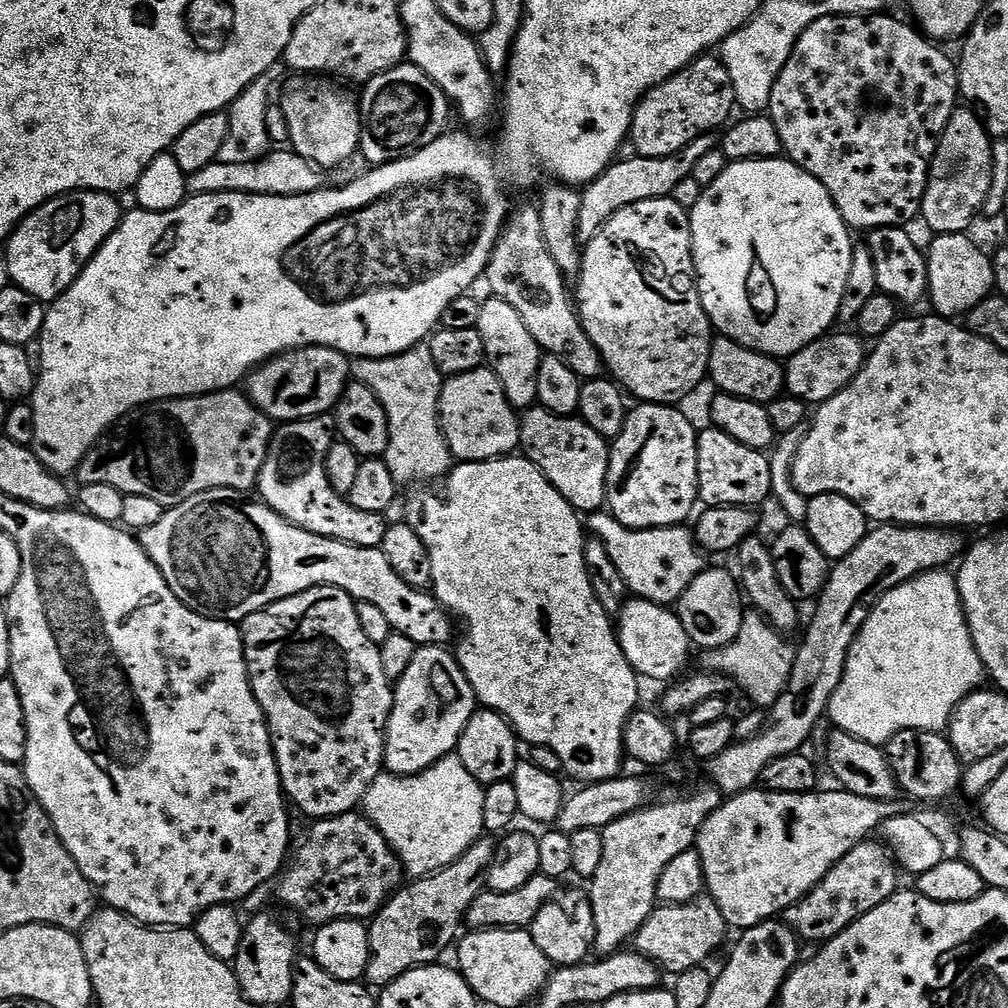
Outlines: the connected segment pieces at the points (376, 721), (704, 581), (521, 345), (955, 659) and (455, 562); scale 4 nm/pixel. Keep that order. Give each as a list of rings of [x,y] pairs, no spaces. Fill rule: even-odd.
[[[322,586],[274,602],[269,608],[263,608],[250,614],[242,622],[244,657],[248,663],[250,686],[258,706],[262,706],[262,714],[268,723],[268,733],[272,739],[280,785],[284,788],[285,797],[293,805],[296,803],[306,815],[312,816],[313,821],[324,820],[327,816],[337,816],[359,809],[365,794],[370,790],[372,783],[382,775],[384,768],[384,738],[388,730],[388,719],[392,713],[394,684],[393,681],[386,678],[386,670],[382,670],[380,646],[370,642],[370,638],[366,638],[366,634],[362,630],[362,622],[358,622],[356,606],[357,601],[353,600],[350,594],[346,594],[346,590],[334,586]]]
[[[705,567],[690,582],[690,586],[680,595],[678,601],[678,615],[682,626],[686,626],[686,634],[697,649],[715,650],[724,648],[742,630],[742,622],[746,615],[745,609],[740,609],[742,604],[742,589],[733,573],[727,567]]]
[[[487,300],[482,304],[482,314],[478,317],[477,330],[482,334],[482,342],[486,342],[486,364],[502,382],[506,398],[517,410],[527,410],[536,404],[538,394],[538,366],[542,359],[542,349],[534,342],[534,334],[526,330],[526,322],[522,322],[522,314],[510,306],[510,302]]]
[[[948,570],[924,572],[899,584],[873,604],[862,630],[850,646],[842,682],[838,682],[838,690],[830,698],[826,716],[836,723],[833,725],[839,731],[877,746],[887,745],[891,736],[907,728],[943,733],[955,708],[985,680],[986,671],[971,640],[960,603],[957,577]]]
[[[520,454],[501,456],[499,460],[457,463],[452,471],[443,477],[439,486],[420,486],[412,491],[416,490],[417,492],[410,493],[408,500],[406,499],[406,522],[414,530],[414,534],[418,534],[422,542],[426,542],[432,571],[431,591],[459,623],[460,620],[464,623],[464,633],[460,636],[460,645],[454,648],[454,655],[466,674],[477,701],[487,711],[497,712],[499,716],[504,717],[523,743],[525,740],[528,746],[541,744],[554,750],[554,754],[562,758],[564,772],[577,776],[580,782],[613,780],[621,775],[620,763],[626,760],[624,727],[630,714],[637,711],[641,681],[630,662],[626,662],[626,654],[622,654],[613,617],[609,616],[606,610],[602,610],[598,598],[594,598],[594,586],[590,586],[584,557],[586,528],[582,523],[581,513],[572,508],[570,502],[566,502],[566,498],[558,494],[558,490],[554,490],[554,486],[544,477],[542,470],[538,470],[538,466],[534,466]]]

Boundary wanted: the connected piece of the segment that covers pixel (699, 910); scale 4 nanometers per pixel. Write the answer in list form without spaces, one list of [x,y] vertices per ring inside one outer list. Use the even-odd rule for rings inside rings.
[[[702,894],[685,904],[660,904],[652,909],[650,918],[642,922],[634,937],[635,951],[650,958],[665,973],[679,974],[707,965],[708,959],[724,944],[730,935],[726,918],[718,910],[718,902],[707,894]]]

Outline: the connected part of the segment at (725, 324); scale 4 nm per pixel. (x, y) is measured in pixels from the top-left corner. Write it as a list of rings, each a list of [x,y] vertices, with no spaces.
[[[787,158],[775,160],[737,160],[729,163],[718,178],[706,189],[703,189],[698,198],[698,206],[690,210],[692,221],[692,265],[696,267],[696,289],[700,295],[700,305],[706,310],[712,327],[719,335],[729,336],[742,346],[767,356],[787,358],[798,350],[810,346],[819,336],[825,335],[837,323],[842,306],[842,294],[846,294],[846,278],[850,278],[850,262],[854,247],[853,233],[848,223],[838,214],[838,206],[830,198],[826,186],[814,178],[806,170],[802,170],[794,161]]]

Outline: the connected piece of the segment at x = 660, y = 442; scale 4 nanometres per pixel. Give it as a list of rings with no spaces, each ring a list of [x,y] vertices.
[[[637,403],[628,413],[626,426],[622,430],[622,434],[618,434],[615,440],[611,441],[606,508],[615,520],[622,522],[622,526],[626,526],[627,528],[675,528],[683,525],[685,523],[684,519],[686,519],[695,508],[695,512],[697,511],[698,497],[700,494],[700,487],[698,486],[698,446],[696,445],[698,428],[695,428],[695,426],[679,412],[680,410],[679,407],[666,404]]]

